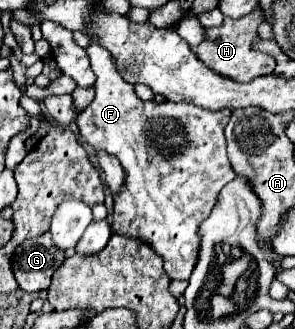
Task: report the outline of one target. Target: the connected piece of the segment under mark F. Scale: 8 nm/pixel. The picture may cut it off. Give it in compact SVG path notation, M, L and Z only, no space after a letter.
M90 43L88 57L92 63L92 71L96 75L94 101L76 117L78 129L82 139L98 149L108 151L110 155L118 157L124 167L124 185L122 191L114 197L114 221L112 231L118 231L126 237L138 237L152 245L152 249L164 259L166 275L170 279L188 279L198 261L200 249L200 223L210 215L212 207L216 205L220 189L236 179L234 169L226 157L226 139L224 127L230 119L230 109L202 109L192 103L156 103L150 101L150 111L146 109L146 101L142 101L134 93L134 85L126 83L116 65L114 57L98 43Z

